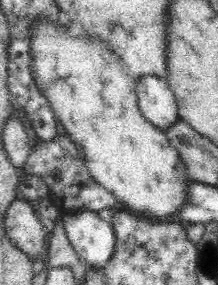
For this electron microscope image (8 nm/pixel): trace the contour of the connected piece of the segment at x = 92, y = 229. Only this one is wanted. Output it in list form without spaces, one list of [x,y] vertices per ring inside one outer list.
[[[82,210],[61,216],[64,235],[78,258],[87,268],[100,268],[114,252],[114,229],[92,210]]]

